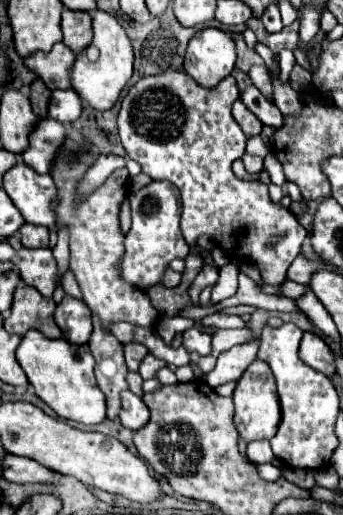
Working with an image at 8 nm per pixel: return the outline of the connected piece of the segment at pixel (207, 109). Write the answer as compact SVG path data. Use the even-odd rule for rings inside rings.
M164 71L160 75L144 77L122 99L118 115L118 131L122 145L130 159L142 165L142 173L150 179L168 179L180 191L182 201L182 235L188 245L196 245L200 235L208 235L228 257L236 257L242 263L252 263L260 269L260 277L266 285L280 285L294 257L298 255L308 231L298 223L294 213L282 203L274 203L268 193L268 185L260 179L244 181L232 171L232 161L242 157L246 147L246 135L232 117L232 103L240 97L236 79L228 75L216 87L198 85L186 71ZM272 239L278 239L272 243Z

